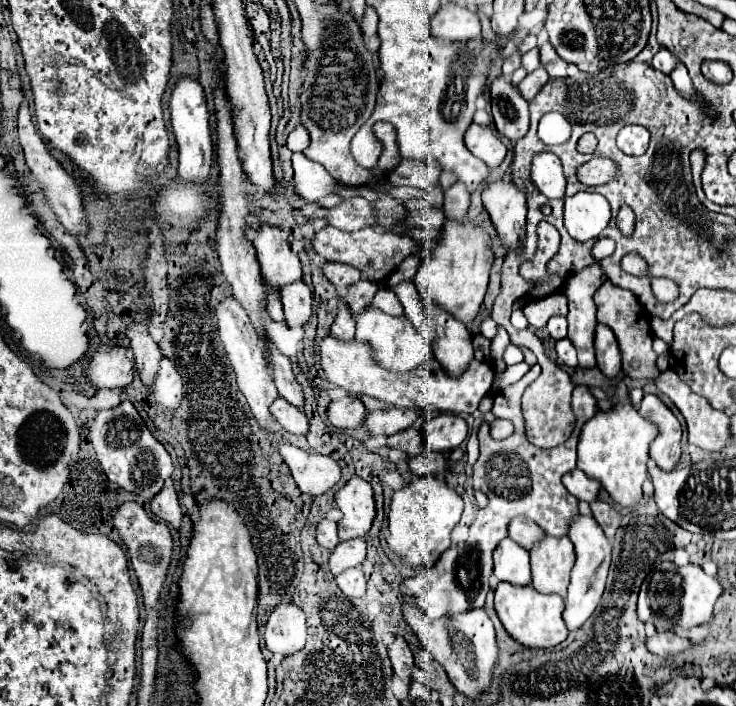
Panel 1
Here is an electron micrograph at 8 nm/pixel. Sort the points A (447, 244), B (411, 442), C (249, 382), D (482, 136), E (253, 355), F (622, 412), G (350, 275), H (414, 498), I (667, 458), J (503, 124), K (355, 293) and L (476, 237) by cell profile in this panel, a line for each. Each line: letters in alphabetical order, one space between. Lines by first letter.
A L
B
C E
D
F
G
H
I
J
K

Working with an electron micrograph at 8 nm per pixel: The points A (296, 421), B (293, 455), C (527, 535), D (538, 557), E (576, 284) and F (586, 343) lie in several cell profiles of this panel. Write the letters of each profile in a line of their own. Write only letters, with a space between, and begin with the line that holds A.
A
B
C
D
E F

